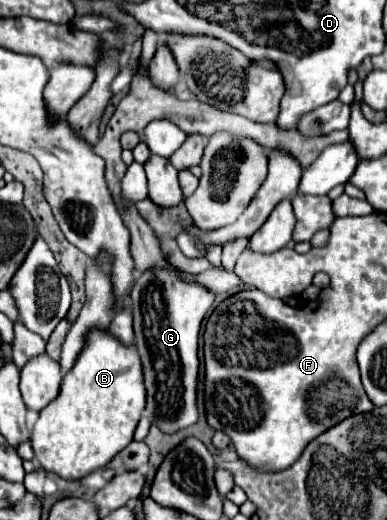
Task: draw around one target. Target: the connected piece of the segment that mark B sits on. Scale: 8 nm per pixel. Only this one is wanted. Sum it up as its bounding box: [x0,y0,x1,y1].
[32,328,146,480]

